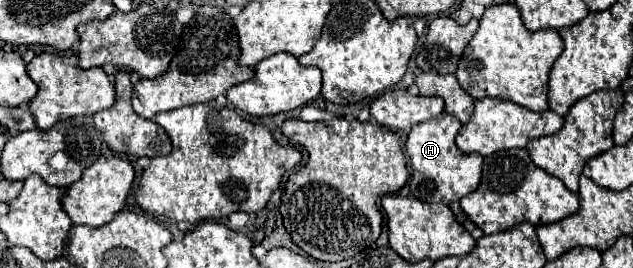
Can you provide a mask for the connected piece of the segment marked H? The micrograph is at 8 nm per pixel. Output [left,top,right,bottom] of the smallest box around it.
[406,112,482,204]

